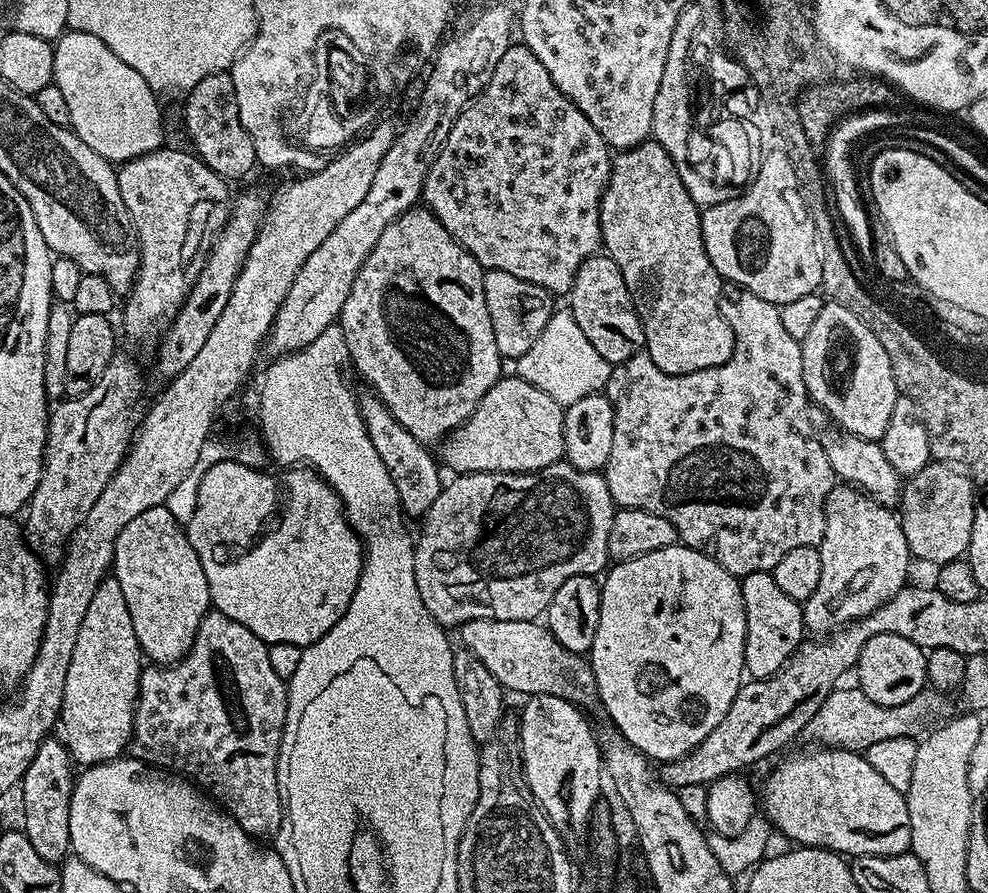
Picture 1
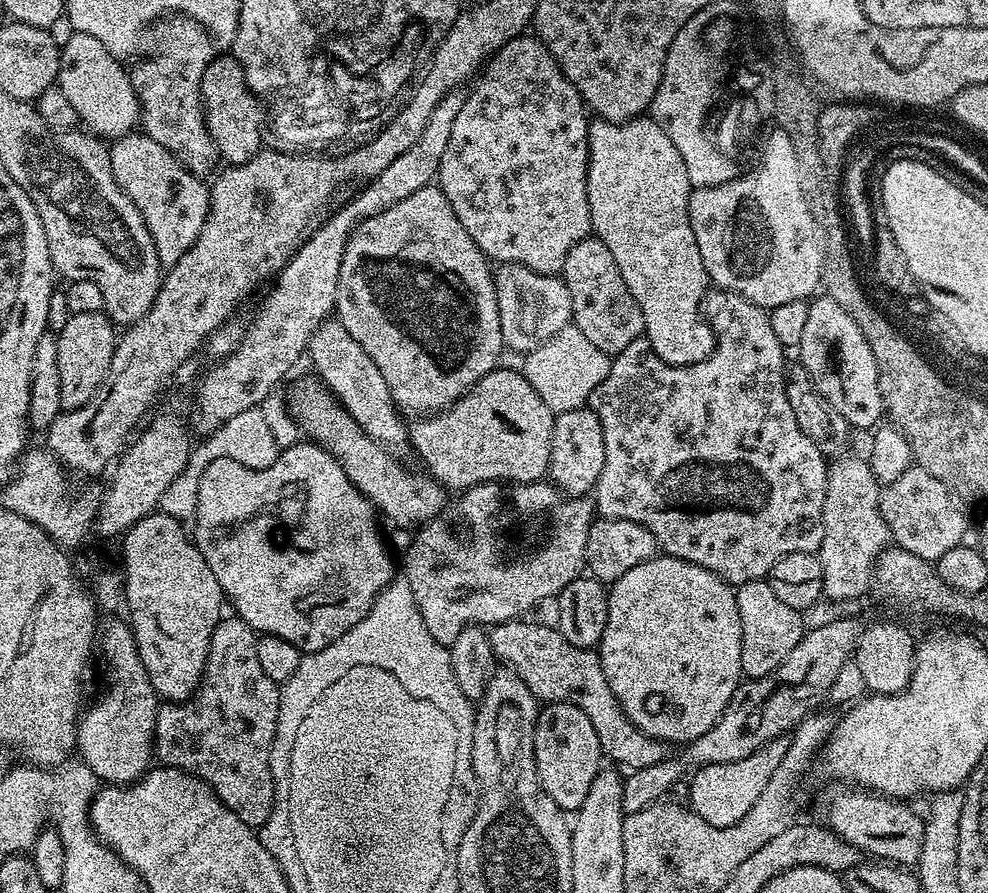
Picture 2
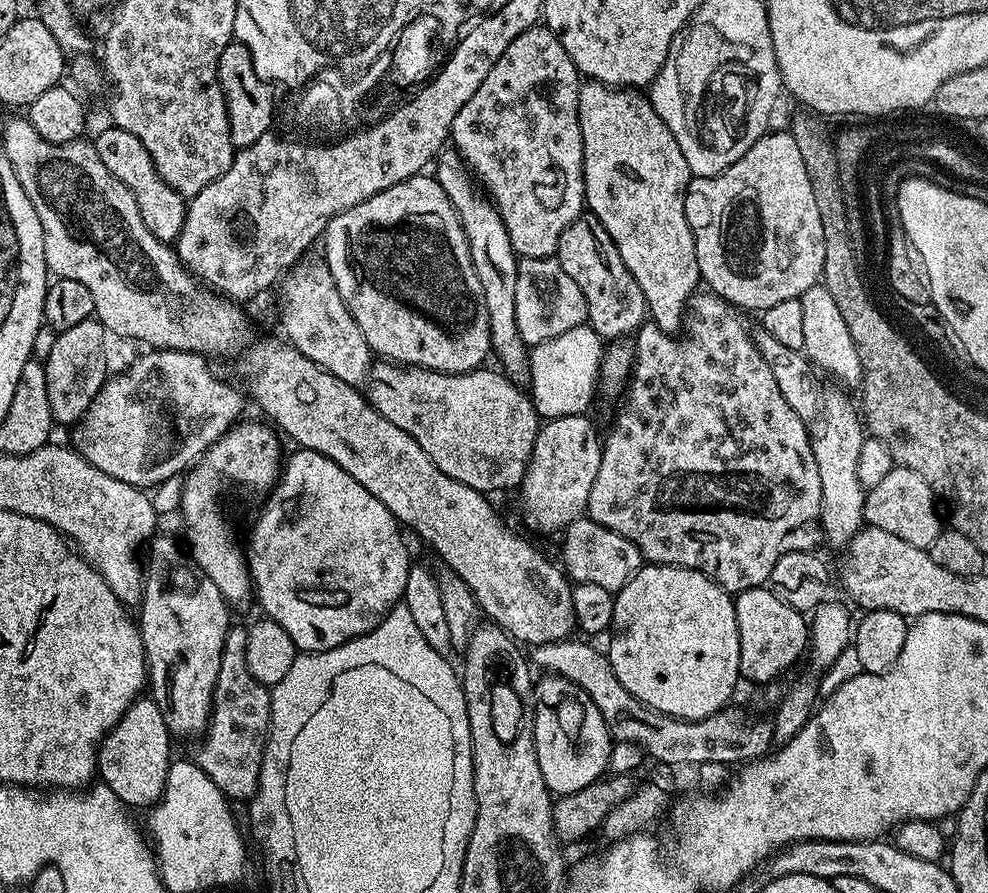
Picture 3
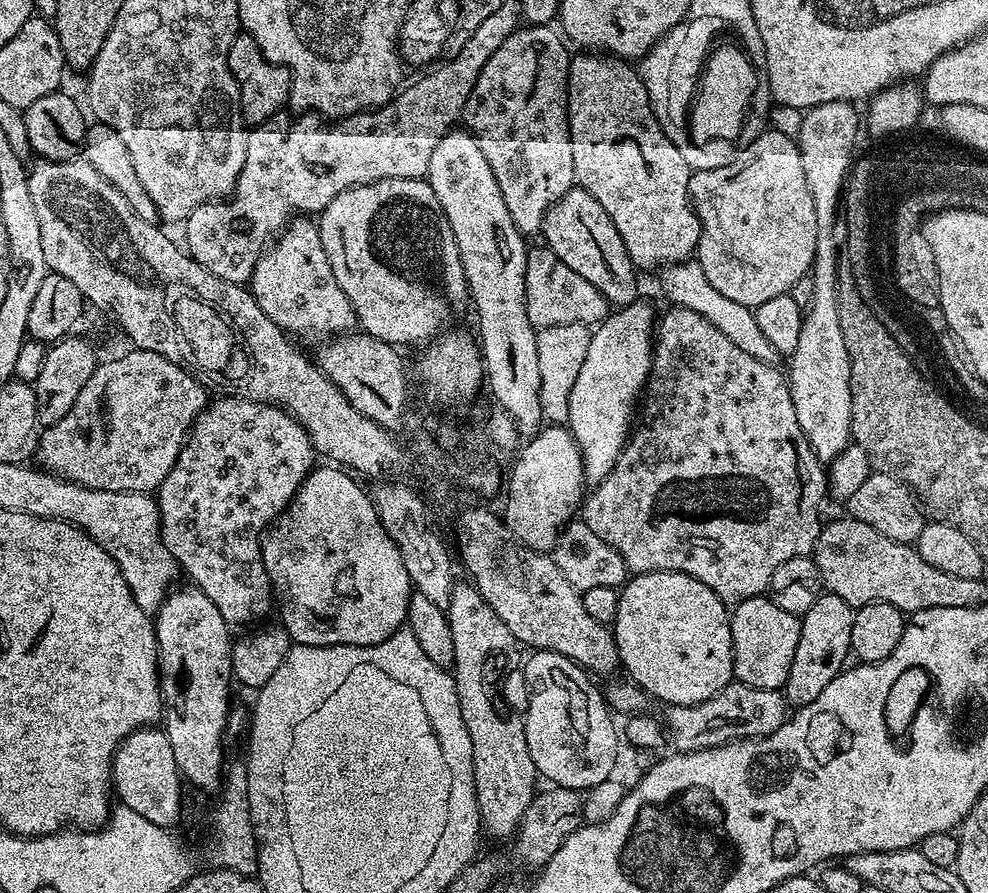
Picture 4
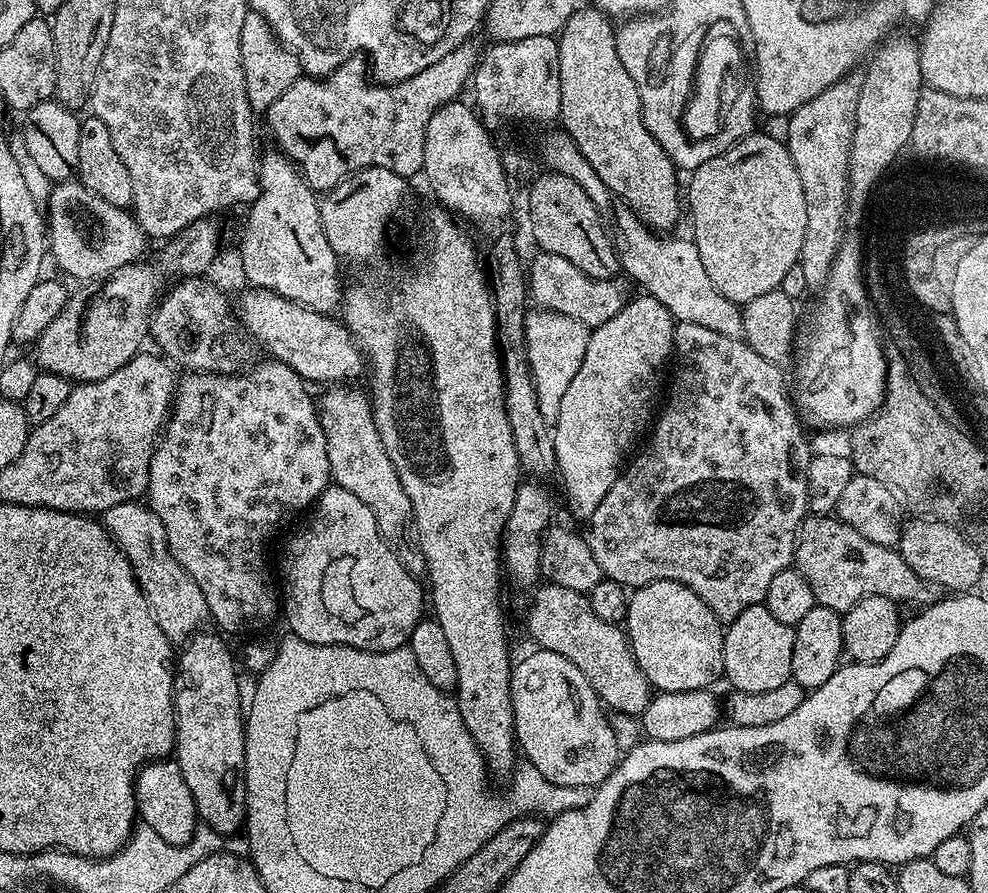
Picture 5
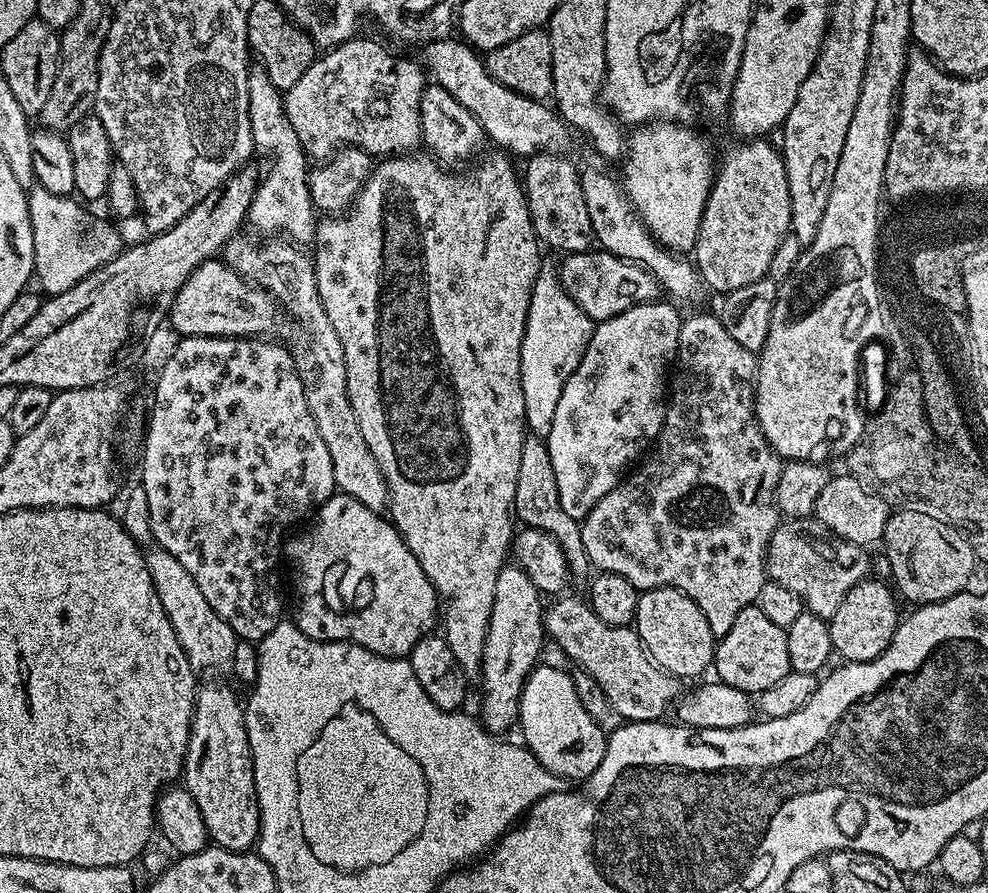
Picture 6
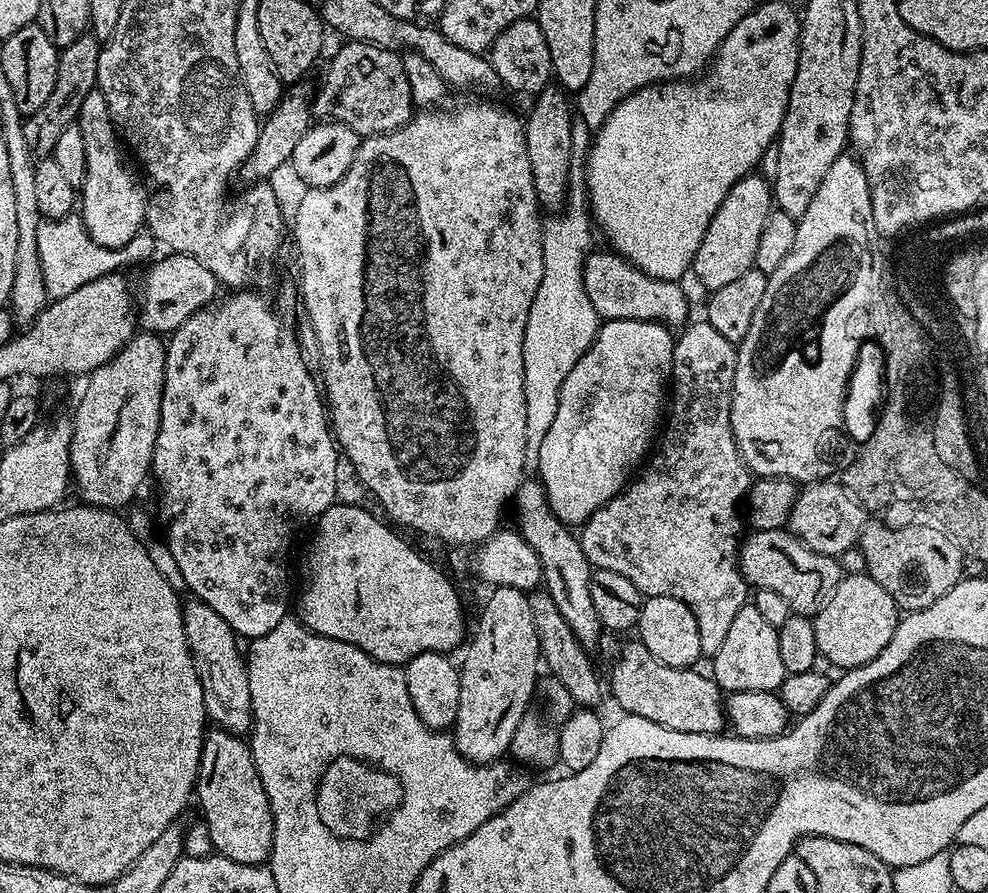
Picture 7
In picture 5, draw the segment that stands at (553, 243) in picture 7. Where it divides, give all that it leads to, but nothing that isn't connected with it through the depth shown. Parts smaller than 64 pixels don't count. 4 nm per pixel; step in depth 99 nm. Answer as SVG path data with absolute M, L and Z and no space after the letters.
M533 307L524 317L524 333L526 334L526 352L530 362L530 374L534 378L534 390L538 394L538 406L542 410L542 418L548 425L555 425L562 398L574 374L578 374L578 366L582 366L582 358L586 358L586 346L590 329L578 318L570 318L566 314L552 312L548 308Z

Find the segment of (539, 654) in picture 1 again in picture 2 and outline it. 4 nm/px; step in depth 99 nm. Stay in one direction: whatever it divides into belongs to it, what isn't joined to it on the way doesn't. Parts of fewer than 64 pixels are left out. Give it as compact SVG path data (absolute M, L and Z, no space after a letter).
M508 618L505 621L505 624L491 629L492 655L516 671L537 701L578 705L582 714L590 718L590 726L594 726L599 751L603 755L605 752L613 760L609 761L621 769L654 766L654 762L668 759L670 748L665 741L647 736L638 730L638 726L634 726L634 722L630 722L617 702L614 690L610 690L606 670L602 670L602 662L593 649L579 648L566 642L555 626L547 628L544 624L531 624L528 618Z

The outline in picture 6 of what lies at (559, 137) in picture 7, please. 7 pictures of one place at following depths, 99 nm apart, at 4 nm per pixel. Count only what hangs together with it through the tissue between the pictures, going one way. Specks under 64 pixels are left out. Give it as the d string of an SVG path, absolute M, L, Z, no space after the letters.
M541 152L538 156L527 157L525 168L522 168L522 183L524 186L524 197L530 210L530 222L536 231L536 238L541 245L557 248L560 254L571 254L574 252L587 252L593 247L594 237L590 226L590 214L586 210L586 198L582 198L582 186L580 178L581 169L575 168L568 161L569 157L564 154L553 154Z

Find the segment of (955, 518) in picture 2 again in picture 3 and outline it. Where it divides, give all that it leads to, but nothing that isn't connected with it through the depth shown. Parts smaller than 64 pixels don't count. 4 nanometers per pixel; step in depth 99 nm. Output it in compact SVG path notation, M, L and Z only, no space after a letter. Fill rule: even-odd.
M894 466L878 486L867 489L864 497L864 519L871 527L886 530L902 538L902 542L910 542L910 546L927 549L938 538L942 530L940 516L936 513L933 493L924 488L922 478L914 474L914 470ZM900 488L917 488L920 492L900 492Z

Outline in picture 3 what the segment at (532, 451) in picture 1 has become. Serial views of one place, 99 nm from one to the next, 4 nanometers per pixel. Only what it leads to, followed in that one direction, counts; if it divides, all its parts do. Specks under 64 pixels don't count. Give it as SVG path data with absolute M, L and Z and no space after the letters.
M376 362L373 363L372 371L366 381L366 399L375 412L382 414L382 418L394 422L394 426L398 426L398 430L406 430L406 434L410 434L410 438L414 438L414 442L418 442L422 446L422 450L426 450L426 454L430 454L430 462L434 462L434 466L438 466L438 470L442 470L442 474L450 474L450 478L485 494L504 492L507 488L519 489L522 478L528 469L530 454L534 450L536 435L540 433L542 423L541 417L536 415L535 406L532 405L531 395L521 385L512 383L503 372L499 370L491 372L488 366L481 366L472 372L431 372L428 368L409 368L391 362Z

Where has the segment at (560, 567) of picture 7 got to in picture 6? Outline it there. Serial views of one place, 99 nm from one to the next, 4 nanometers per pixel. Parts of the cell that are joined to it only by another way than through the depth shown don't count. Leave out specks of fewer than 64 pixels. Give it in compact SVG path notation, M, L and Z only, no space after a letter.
M525 435L522 442L518 486L514 490L514 516L521 525L537 528L556 539L558 546L562 546L562 554L566 554L568 570L573 577L589 575L586 546L582 546L581 521L570 518L570 514L562 510L562 502L558 498L558 481L554 478L554 462L550 462L548 445L539 436Z

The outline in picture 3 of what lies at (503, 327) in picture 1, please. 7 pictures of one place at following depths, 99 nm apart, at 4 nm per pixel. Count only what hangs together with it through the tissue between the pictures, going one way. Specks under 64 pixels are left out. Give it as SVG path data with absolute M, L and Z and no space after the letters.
M522 256L516 261L514 319L518 322L518 334L522 334L522 342L535 346L550 338L558 338L558 334L566 334L566 330L574 330L574 326L585 323L588 319L586 298L574 283L574 278L570 278L570 274L566 274L566 270L562 270L560 263L553 257Z

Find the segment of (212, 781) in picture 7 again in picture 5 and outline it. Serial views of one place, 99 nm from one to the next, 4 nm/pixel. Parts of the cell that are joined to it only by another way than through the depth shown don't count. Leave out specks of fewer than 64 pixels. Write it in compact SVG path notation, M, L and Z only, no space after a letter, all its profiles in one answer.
M201 630L187 641L174 664L174 759L182 770L182 778L186 778L186 786L190 786L190 794L194 794L197 817L227 838L237 835L246 824L246 708L243 703L240 705L240 680L232 665L232 652L224 645L225 637L208 631Z

